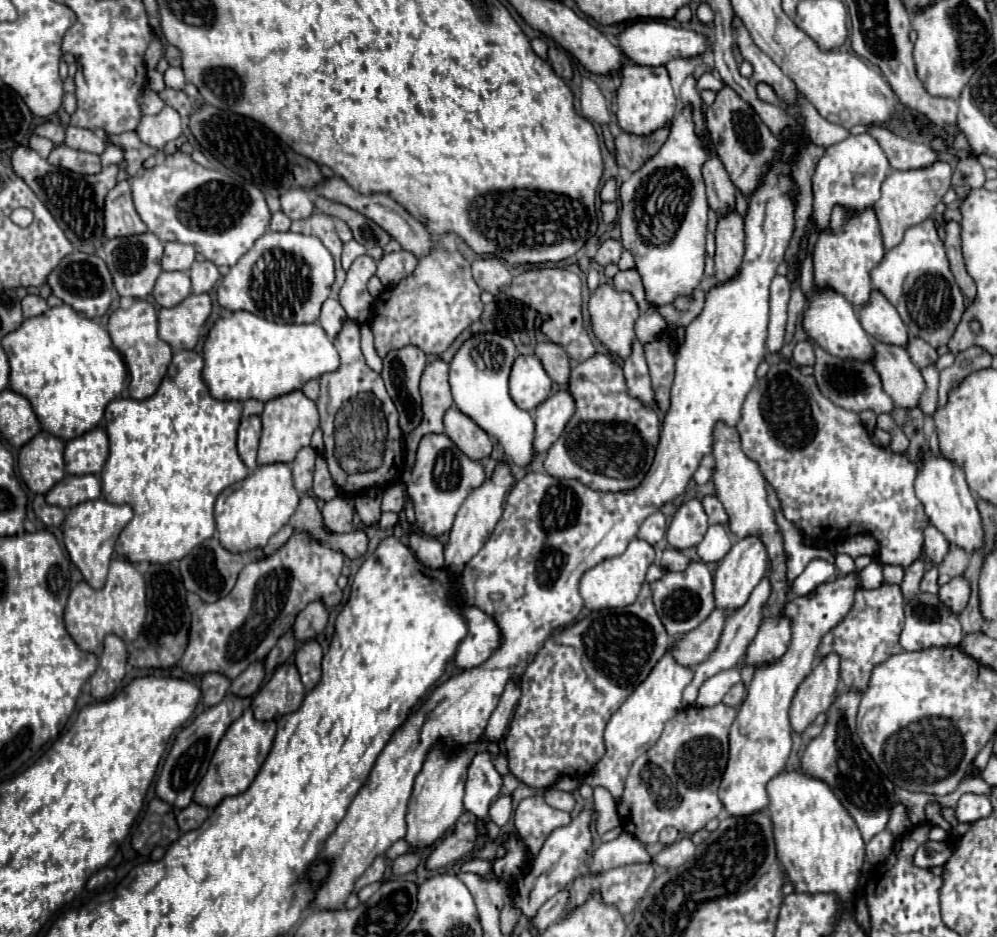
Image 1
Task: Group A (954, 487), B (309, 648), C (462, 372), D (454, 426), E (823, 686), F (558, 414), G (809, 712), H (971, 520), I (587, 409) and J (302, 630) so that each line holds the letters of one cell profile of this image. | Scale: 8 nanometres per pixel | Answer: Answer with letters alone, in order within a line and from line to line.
A H
B
C
D
E G
F
I
J

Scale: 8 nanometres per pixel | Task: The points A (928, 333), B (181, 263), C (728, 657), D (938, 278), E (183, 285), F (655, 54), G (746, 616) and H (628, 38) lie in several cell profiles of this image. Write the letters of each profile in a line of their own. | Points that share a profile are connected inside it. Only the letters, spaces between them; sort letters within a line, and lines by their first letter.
A D
B
C G
E
F H

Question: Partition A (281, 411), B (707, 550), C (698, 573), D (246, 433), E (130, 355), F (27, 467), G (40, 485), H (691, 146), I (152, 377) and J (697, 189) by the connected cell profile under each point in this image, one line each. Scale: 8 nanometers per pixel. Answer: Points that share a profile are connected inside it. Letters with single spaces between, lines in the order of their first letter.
A
B
C
D
E I
F G
H J

